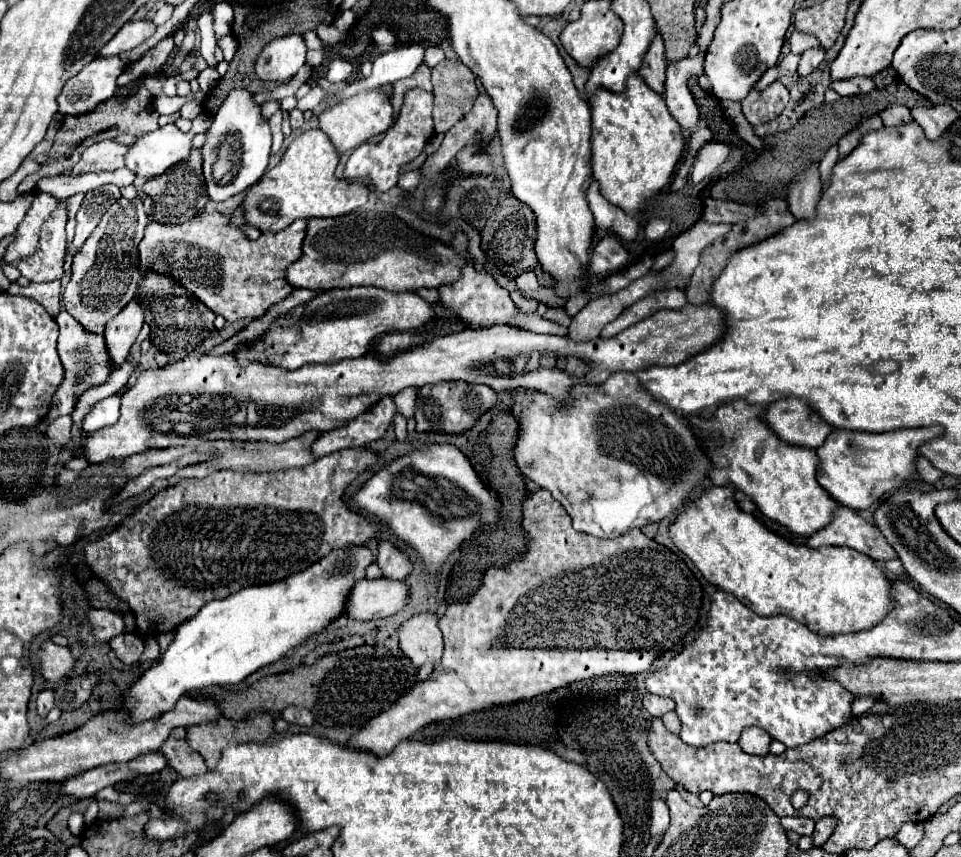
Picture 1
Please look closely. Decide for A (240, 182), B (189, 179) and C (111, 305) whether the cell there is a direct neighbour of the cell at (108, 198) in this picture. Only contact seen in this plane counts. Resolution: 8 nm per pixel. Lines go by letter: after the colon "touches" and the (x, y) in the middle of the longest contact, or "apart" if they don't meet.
A: apart
B: apart
C: touches (90, 234)

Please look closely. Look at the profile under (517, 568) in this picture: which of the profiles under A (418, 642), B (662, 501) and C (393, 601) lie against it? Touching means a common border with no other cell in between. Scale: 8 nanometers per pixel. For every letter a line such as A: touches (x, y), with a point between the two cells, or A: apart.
A: touches (442, 641)
B: touches (580, 530)
C: apart

